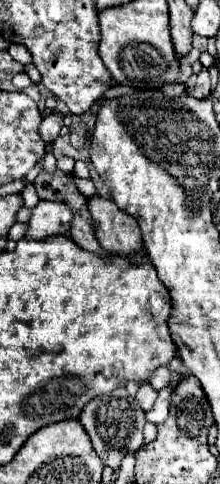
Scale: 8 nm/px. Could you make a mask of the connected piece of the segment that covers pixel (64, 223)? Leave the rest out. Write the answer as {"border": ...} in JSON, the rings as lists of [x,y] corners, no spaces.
{"border":[[[40,201],[32,209],[32,219],[28,221],[26,237],[40,241],[56,235],[68,235],[72,219],[74,219],[74,213],[66,203]]]}

